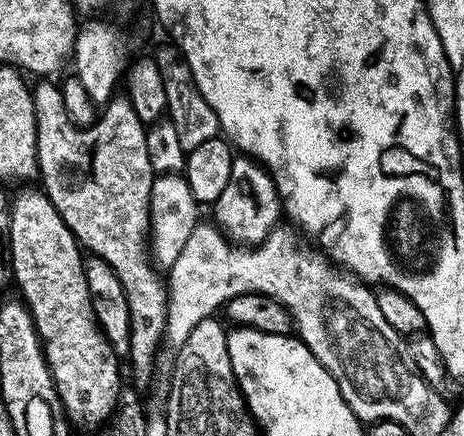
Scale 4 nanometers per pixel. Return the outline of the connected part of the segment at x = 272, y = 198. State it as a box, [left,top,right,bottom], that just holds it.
[213,154,284,242]

